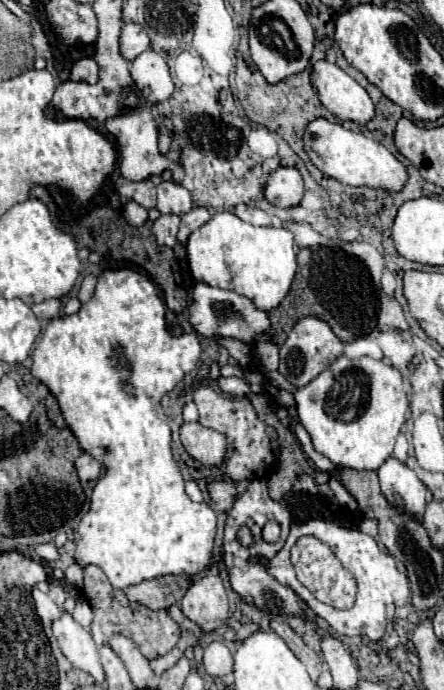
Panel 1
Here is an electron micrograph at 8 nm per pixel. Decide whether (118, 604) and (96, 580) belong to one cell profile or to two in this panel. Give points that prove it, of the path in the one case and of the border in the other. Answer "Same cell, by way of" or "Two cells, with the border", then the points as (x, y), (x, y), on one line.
Same cell, by way of (111, 611)

